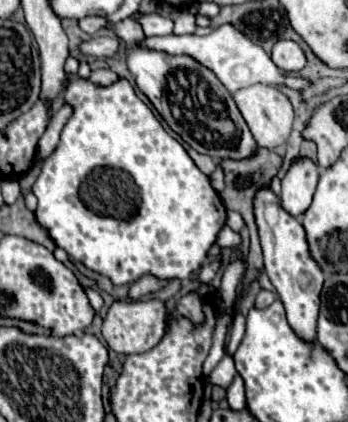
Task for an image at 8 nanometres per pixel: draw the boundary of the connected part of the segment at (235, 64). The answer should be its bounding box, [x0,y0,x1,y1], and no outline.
[137,24,313,94]

